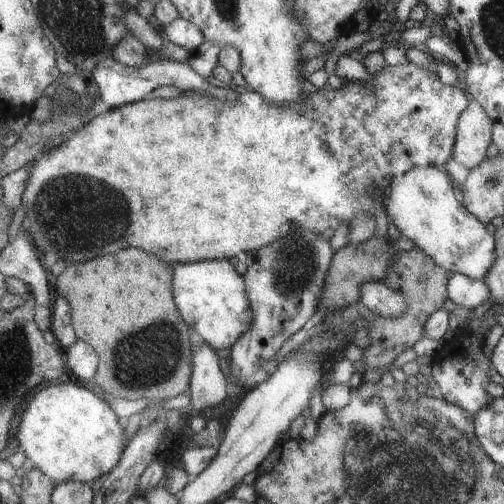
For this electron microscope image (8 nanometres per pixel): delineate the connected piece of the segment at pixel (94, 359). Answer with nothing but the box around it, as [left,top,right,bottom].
[65,338,100,380]

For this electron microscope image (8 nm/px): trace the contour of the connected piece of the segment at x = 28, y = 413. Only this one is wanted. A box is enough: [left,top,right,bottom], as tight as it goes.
[17,383,125,484]

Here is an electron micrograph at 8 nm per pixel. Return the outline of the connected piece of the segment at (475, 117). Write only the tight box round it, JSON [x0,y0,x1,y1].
[454,100,494,171]

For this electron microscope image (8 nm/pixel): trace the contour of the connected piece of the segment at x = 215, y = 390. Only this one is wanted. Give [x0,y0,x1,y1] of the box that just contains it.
[189,341,232,410]

